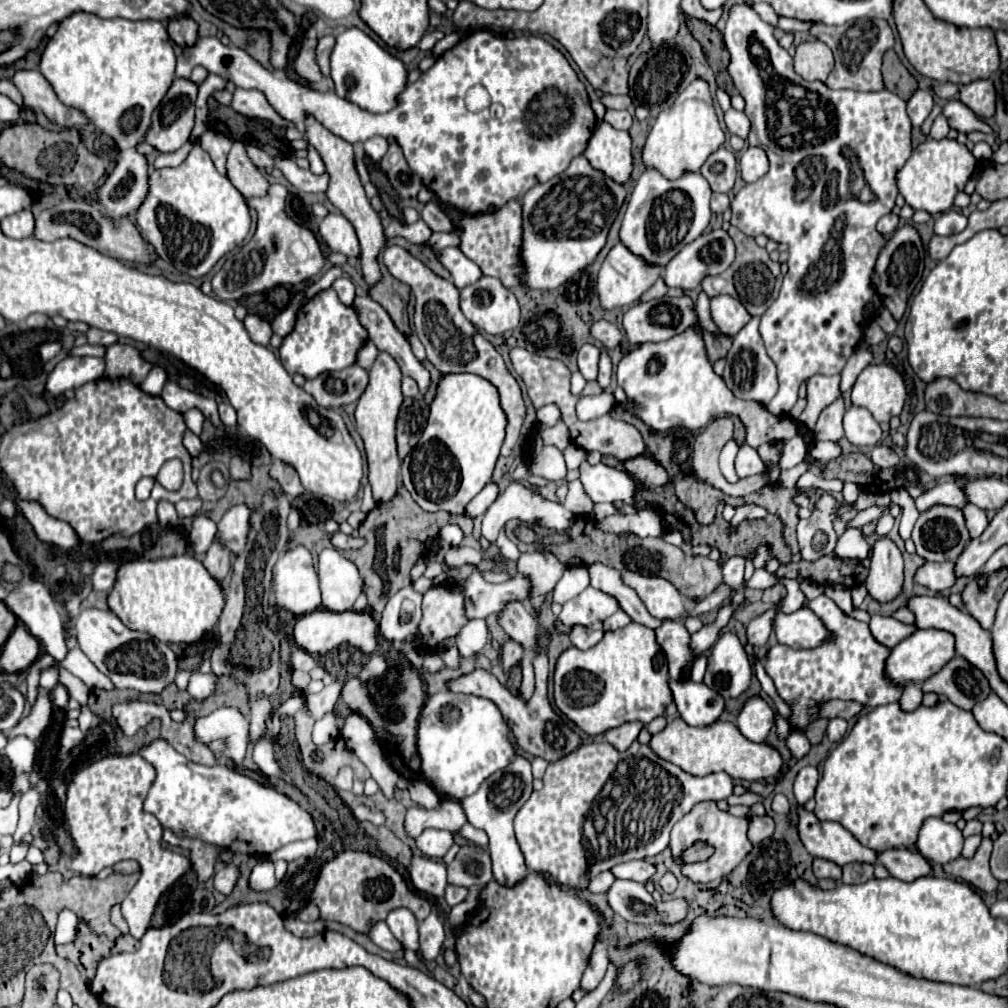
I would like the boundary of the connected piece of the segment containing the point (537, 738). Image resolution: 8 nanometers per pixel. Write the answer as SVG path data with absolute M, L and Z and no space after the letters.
M539 628L539 636L537 636L537 654L535 654L535 694L533 698L523 704L523 698L519 696L511 696L511 692L501 686L501 682L487 670L473 670L471 674L463 674L455 680L449 680L445 686L451 692L463 692L463 694L473 694L473 696L481 696L481 698L489 698L491 702L497 704L497 708L501 710L507 726L511 728L513 736L515 736L515 744L525 750L527 754L545 758L547 762L551 760L559 760L559 756L567 756L567 752L573 752L581 742L579 736L565 724L565 718L557 716L549 704L547 698L547 644L549 644L549 632Z

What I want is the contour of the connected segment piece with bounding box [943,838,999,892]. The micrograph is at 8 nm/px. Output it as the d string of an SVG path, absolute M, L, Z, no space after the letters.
M983 838L977 854L971 860L961 856L959 860L945 864L943 868L953 878L961 878L963 882L981 892L995 892L999 882L993 878L989 870L989 856L991 856L991 838Z

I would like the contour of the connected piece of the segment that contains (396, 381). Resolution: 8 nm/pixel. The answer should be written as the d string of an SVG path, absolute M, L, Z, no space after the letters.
M379 352L373 368L369 370L369 386L363 392L363 396L359 398L357 410L355 410L355 422L357 422L355 426L363 438L365 454L367 454L367 468L369 468L367 478L373 488L373 498L377 502L391 500L391 496L395 496L395 488L397 488L397 480L399 480L395 422L397 422L397 414L401 410L401 404L403 404L403 394L401 394L399 364L387 352Z

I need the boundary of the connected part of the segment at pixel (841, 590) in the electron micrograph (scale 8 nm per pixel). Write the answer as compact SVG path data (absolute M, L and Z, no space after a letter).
M827 586L827 588L825 588L825 594L827 594L843 612L851 614L851 612L855 610L849 588L845 588L845 586Z

